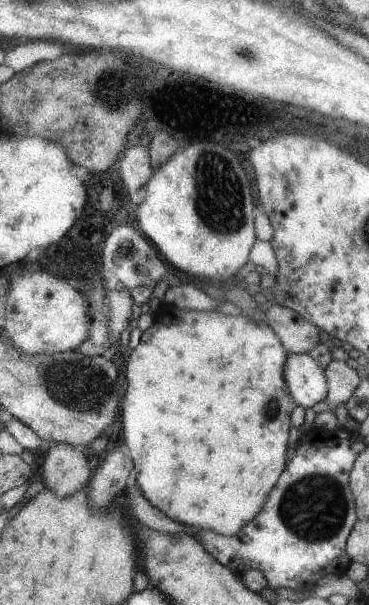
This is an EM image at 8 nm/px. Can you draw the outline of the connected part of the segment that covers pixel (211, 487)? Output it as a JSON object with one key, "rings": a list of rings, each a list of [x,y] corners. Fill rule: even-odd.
{"rings":[[[164,304],[156,314],[153,325],[144,331],[139,345],[129,352],[127,373],[127,390],[121,401],[120,427],[116,435],[121,437],[123,444],[129,448],[132,458],[135,481],[139,485],[145,499],[161,509],[167,517],[183,523],[190,531],[215,531],[217,535],[233,535],[241,531],[246,523],[255,519],[271,487],[277,483],[281,471],[285,469],[287,446],[289,444],[289,430],[291,429],[291,412],[296,407],[293,397],[285,385],[285,359],[289,352],[283,347],[280,339],[275,335],[269,324],[255,323],[247,317],[230,316],[227,313],[204,310],[188,310],[175,305]]]}

